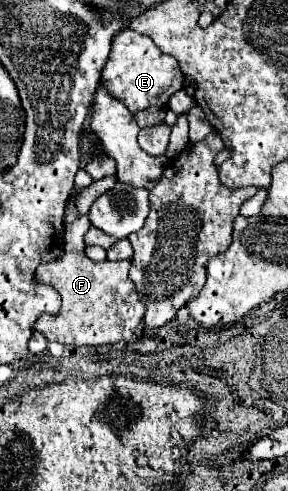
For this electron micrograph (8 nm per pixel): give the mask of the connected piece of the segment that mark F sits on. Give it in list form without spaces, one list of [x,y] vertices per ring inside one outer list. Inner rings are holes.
[[[65,253],[57,261],[43,263],[37,273],[37,281],[51,283],[63,297],[61,311],[57,315],[41,315],[35,331],[41,331],[49,341],[63,345],[107,345],[127,341],[142,322],[146,308],[141,303],[135,285],[129,277],[131,261],[91,261],[85,253]]]

